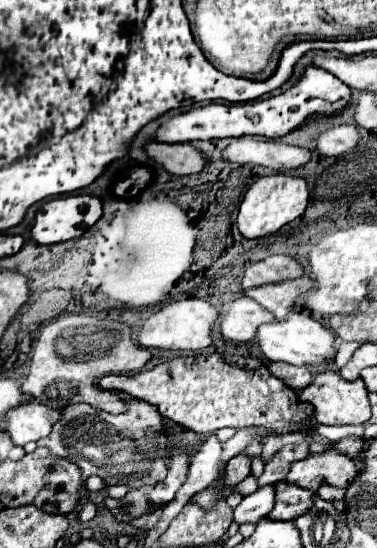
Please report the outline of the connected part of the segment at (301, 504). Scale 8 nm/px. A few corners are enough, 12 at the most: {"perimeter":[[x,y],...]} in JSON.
{"perimeter":[[287,482],[275,486],[267,518],[291,520],[311,508],[311,490]]}

